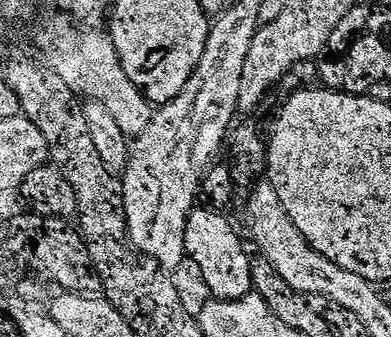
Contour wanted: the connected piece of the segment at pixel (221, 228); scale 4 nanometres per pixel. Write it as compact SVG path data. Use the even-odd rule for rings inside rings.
M194 208L189 214L185 229L185 253L188 261L197 265L205 286L214 299L230 302L238 296L254 293L253 269L249 263L250 251L245 251L239 235L224 217L222 211L212 208Z

